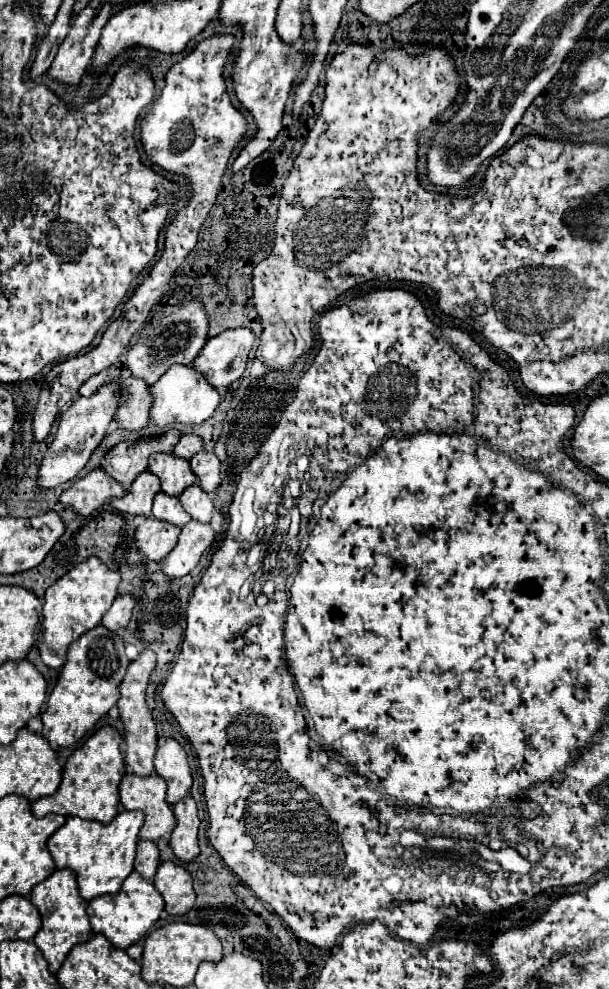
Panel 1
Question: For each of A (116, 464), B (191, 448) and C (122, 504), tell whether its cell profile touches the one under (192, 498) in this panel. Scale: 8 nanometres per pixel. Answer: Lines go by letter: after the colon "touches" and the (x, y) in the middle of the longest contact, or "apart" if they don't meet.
A: apart
B: apart
C: apart

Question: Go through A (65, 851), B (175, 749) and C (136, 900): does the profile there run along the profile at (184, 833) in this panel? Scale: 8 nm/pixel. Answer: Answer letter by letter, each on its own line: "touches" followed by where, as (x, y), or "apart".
A: apart
B: touches (180, 799)
C: apart

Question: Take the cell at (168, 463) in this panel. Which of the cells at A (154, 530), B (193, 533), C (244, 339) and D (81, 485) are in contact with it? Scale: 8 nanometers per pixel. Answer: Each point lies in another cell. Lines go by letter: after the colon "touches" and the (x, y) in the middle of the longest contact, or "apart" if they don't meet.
A: apart
B: apart
C: apart
D: apart

